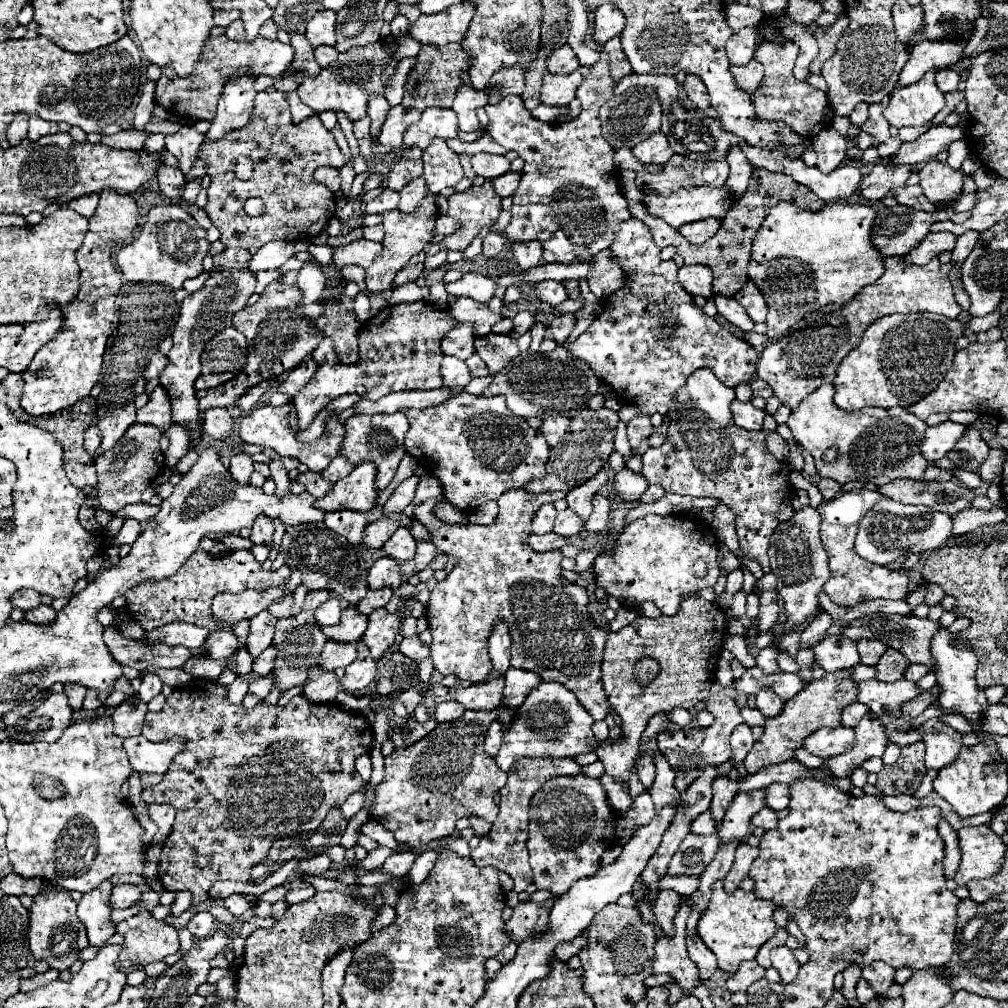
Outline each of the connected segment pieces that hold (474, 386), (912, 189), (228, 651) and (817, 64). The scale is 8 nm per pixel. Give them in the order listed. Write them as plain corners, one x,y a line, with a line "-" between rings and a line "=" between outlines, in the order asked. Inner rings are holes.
484,376
484,378
472,378
472,382
466,386
466,392
470,394
482,394
484,388
492,382
492,376
=
902,186
894,190
894,196
898,198
900,204
910,206
912,210
924,210
924,212
934,212
934,204
928,202
928,198
922,194
920,186
=
216,630
206,640
206,656
210,658
230,658
240,648
234,630
=
842,14
832,26
814,30
814,36
816,36
818,44
820,44
820,52
818,52
818,56
814,58
814,62
810,64
810,72
812,72
812,74
820,74
820,68
822,68
822,64
824,64
824,60
828,60
828,58
834,54
836,42
838,42
838,38
842,36
846,24
848,24
848,16

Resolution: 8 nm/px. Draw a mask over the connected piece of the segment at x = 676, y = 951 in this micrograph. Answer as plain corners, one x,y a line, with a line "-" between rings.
682,898
680,910
674,918
676,936
674,938
660,936
656,940
652,974
668,974
672,982
682,988
684,994
690,994
690,990
702,984
702,980
698,976
698,968
694,966
694,962
690,962
688,950
686,950
686,918
690,914
690,908
684,900
686,898

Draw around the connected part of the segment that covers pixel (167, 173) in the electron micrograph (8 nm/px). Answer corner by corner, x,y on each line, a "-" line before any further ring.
162,166
158,170
158,184
160,184
160,194
164,198
180,198
182,190
186,186
186,180
178,168

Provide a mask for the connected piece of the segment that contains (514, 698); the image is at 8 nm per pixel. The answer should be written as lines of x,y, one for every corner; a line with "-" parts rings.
510,666
510,670
506,670
504,680
506,680
504,694
512,694
512,696
506,696
506,704
510,708
522,706
522,702
526,700
526,694
530,694
530,690
534,690
534,686
538,686
542,682
542,678
538,678
538,674
530,672
530,670
518,670
512,666

